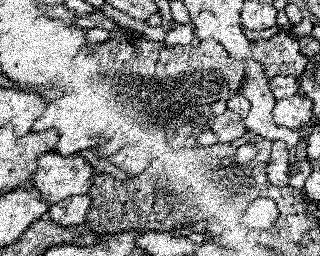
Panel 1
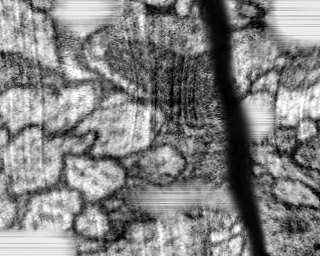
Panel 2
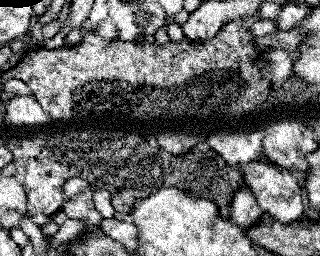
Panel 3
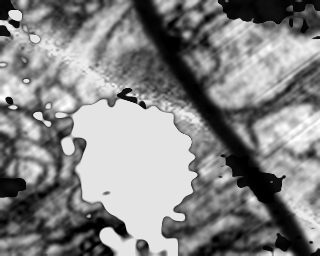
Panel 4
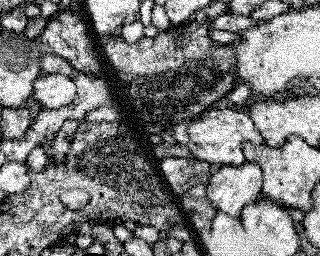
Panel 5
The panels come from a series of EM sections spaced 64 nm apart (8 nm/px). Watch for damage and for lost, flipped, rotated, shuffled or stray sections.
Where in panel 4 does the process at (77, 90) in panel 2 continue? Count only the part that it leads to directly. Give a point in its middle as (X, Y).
(299, 125)

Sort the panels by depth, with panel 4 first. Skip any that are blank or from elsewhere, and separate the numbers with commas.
4, 1, 5, 2, 3

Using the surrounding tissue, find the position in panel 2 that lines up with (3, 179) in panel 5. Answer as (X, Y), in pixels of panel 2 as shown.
(298, 189)

